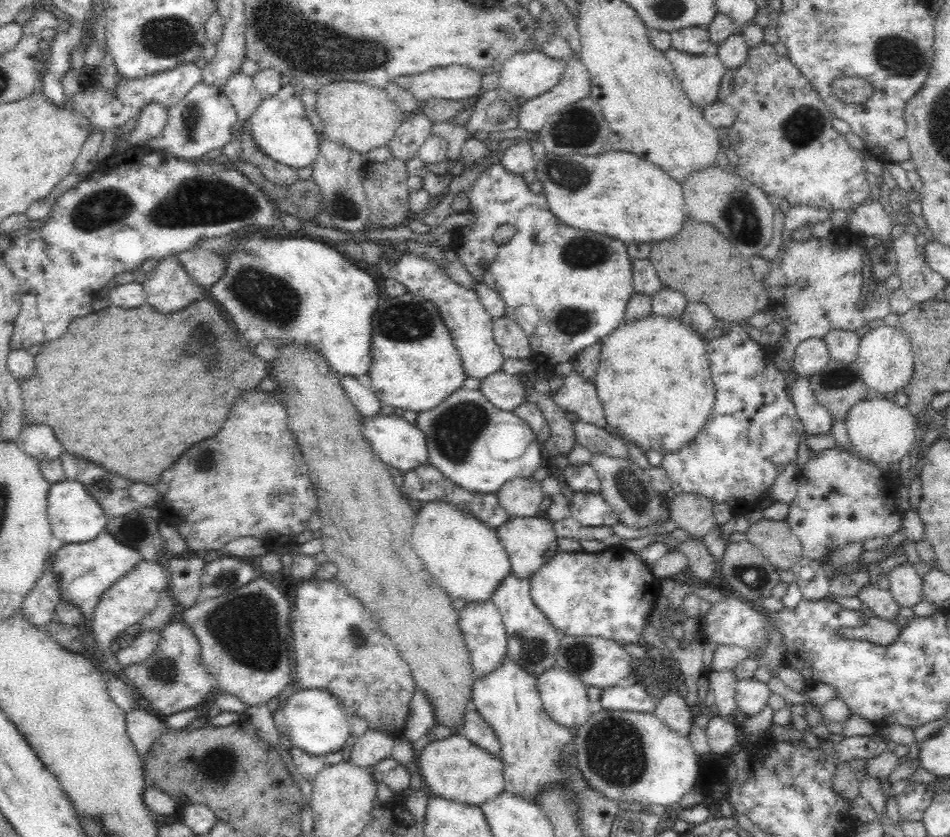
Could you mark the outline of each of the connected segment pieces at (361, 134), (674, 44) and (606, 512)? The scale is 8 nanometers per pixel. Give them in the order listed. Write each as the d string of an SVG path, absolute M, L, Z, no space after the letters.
M338 80L328 82L316 90L315 108L318 111L325 135L340 146L345 146L361 155L372 148L386 147L396 134L396 129L406 120L401 108L392 101L385 89L374 88L365 82Z
M684 27L669 32L671 47L693 56L714 55L716 48L710 43L709 30L706 27Z
M575 492L570 506L571 514L581 526L616 525L619 519L598 492Z

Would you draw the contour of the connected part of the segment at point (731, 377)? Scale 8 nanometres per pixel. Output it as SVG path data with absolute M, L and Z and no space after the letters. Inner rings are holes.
M728 324L724 334L705 343L705 349L715 384L715 403L711 415L686 446L663 453L661 466L670 481L682 487L682 493L704 496L713 503L730 506L733 514L742 515L758 507L763 494L774 485L778 474L788 464L796 465L798 461L796 452L805 430L791 395L784 388L799 375L792 369L791 362L786 373L778 371L772 362L776 350L756 343L742 324Z

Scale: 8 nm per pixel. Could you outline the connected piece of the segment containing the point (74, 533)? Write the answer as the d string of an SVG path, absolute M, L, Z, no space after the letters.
M66 480L52 483L47 502L47 516L56 543L78 544L78 542L94 540L96 536L105 531L109 522L106 513L98 505L98 501L90 497L90 493L80 482Z

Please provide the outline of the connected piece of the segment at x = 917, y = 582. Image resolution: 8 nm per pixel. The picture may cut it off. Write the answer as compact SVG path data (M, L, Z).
M902 563L888 573L890 593L900 607L912 608L923 600L923 577L910 563Z

